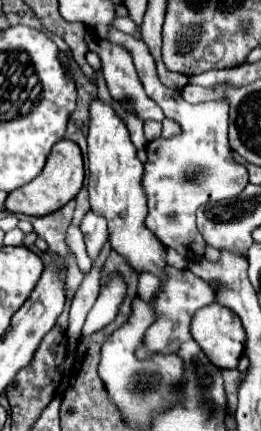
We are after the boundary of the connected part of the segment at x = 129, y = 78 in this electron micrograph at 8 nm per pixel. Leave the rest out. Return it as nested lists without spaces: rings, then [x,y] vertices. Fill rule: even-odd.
[[[92,41],[90,51],[96,51],[102,59],[102,75],[106,79],[112,99],[120,103],[130,101],[134,107],[134,113],[142,121],[164,119],[162,109],[156,103],[152,103],[152,99],[146,95],[136,75],[132,57],[128,51],[124,51],[124,47],[116,47],[108,41]]]

